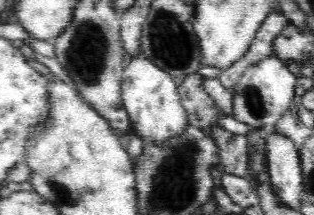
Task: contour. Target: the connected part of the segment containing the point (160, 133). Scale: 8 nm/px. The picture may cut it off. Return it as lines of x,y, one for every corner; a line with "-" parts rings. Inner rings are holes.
141,50
125,65
121,98
133,122
134,135
143,138
145,143
162,144
164,140
178,137
189,124
188,113
183,108
173,76
158,68

